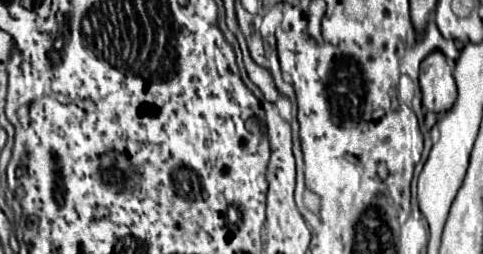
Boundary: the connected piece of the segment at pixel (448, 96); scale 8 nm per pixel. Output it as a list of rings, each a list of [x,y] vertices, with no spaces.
[[[435,51],[421,63],[419,83],[423,93],[423,107],[441,119],[441,115],[445,115],[445,111],[449,111],[457,99],[452,70],[447,67],[443,53]]]

